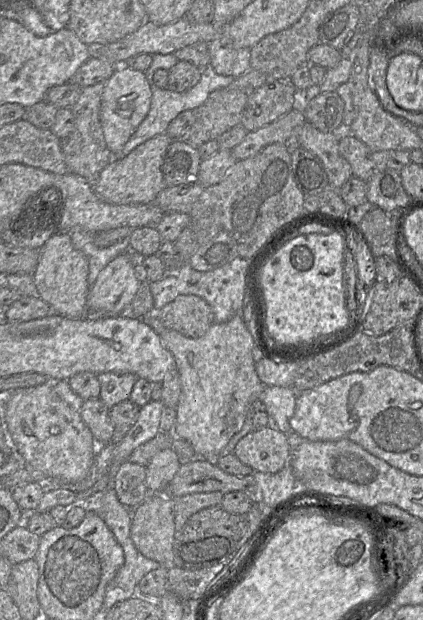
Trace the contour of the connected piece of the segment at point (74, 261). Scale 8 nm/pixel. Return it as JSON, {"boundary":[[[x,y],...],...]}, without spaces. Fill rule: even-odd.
{"boundary":[[[55,233],[39,249],[37,267],[32,274],[38,296],[54,313],[69,318],[91,317],[87,309],[89,262],[87,256],[73,246],[69,233]]]}

